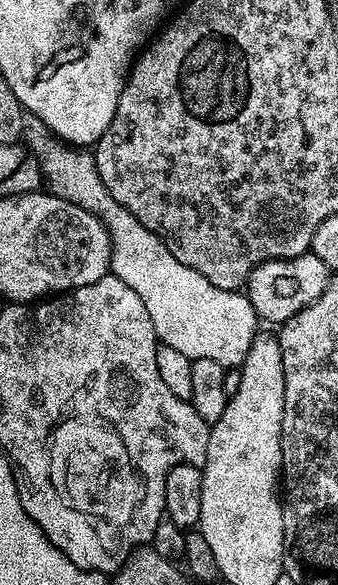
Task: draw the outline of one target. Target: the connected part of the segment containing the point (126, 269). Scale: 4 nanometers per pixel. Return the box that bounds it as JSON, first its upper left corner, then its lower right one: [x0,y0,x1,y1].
[23,115,259,369]

